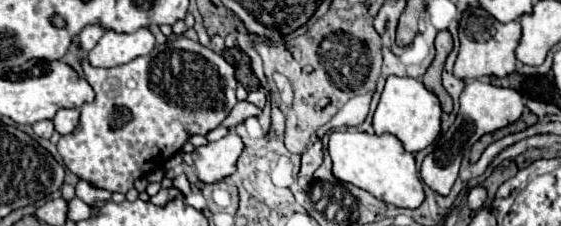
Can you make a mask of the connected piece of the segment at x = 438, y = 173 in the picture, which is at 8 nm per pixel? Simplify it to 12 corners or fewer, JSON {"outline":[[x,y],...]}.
{"outline":[[473,79],[455,123],[421,165],[443,197],[457,181],[463,149],[515,123],[515,89]]}

